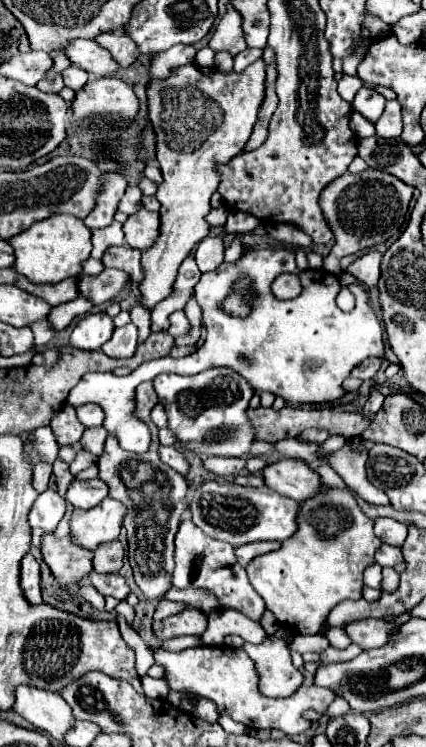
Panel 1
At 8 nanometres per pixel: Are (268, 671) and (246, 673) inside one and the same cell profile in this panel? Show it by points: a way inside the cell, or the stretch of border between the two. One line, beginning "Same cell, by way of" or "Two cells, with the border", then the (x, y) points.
Two cells, with the border (243, 648), (245, 653), (253, 659), (255, 667), (259, 672), (259, 691), (263, 695), (275, 699), (289, 698), (291, 695), (296, 694), (303, 686)

